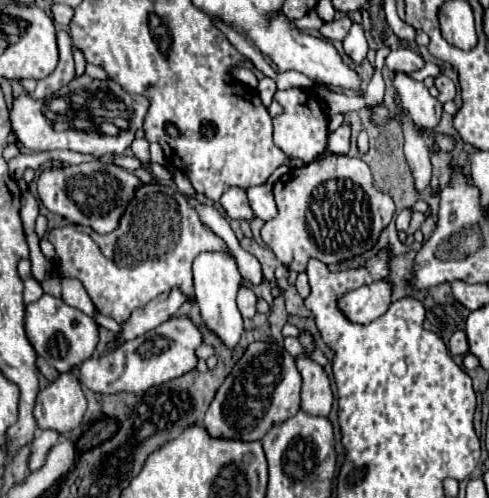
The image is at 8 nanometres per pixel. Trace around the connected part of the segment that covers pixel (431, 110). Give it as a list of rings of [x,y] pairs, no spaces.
[[[397,72],[393,78],[395,92],[399,96],[401,106],[409,112],[411,120],[421,128],[421,130],[435,130],[441,118],[441,102],[429,94],[429,88],[419,82],[409,78],[403,72]]]

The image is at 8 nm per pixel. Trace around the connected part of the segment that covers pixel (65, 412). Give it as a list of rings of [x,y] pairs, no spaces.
[[[75,370],[59,374],[47,388],[39,390],[35,400],[35,418],[39,428],[55,428],[57,432],[71,432],[83,420],[87,400],[77,380]]]

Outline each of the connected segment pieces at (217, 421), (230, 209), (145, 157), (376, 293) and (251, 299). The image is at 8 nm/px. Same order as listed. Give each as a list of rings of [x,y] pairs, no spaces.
[[[257,340],[245,350],[243,358],[217,390],[215,400],[205,414],[203,426],[213,438],[243,442],[261,440],[275,424],[281,424],[299,412],[299,390],[299,370],[293,356],[283,348],[283,344],[273,340]]]
[[[243,188],[227,190],[221,196],[219,202],[221,202],[223,210],[227,212],[227,216],[233,218],[233,220],[247,220],[247,222],[251,222],[255,218],[253,210],[247,206],[247,198],[245,198],[245,190]]]
[[[137,138],[133,142],[133,154],[141,160],[141,162],[149,162],[149,142],[145,138]]]
[[[385,280],[345,292],[337,300],[337,308],[349,322],[369,324],[383,316],[391,304],[391,286]]]
[[[243,284],[237,294],[237,306],[239,306],[239,312],[243,318],[255,316],[255,302],[257,302],[257,296],[255,296],[253,288],[249,284]]]

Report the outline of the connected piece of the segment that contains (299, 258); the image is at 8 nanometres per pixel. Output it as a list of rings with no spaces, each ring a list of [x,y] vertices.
[[[323,154],[311,164],[299,170],[291,170],[289,176],[279,182],[279,186],[281,190],[275,190],[279,214],[273,220],[265,222],[261,230],[261,238],[275,252],[275,256],[289,270],[295,270],[295,272],[305,272],[307,262],[311,258],[317,258],[323,264],[339,264],[339,262],[361,256],[363,252],[371,250],[377,244],[379,234],[383,232],[383,228],[387,228],[387,224],[391,222],[395,214],[395,204],[391,196],[379,192],[373,186],[371,170],[361,158]]]

